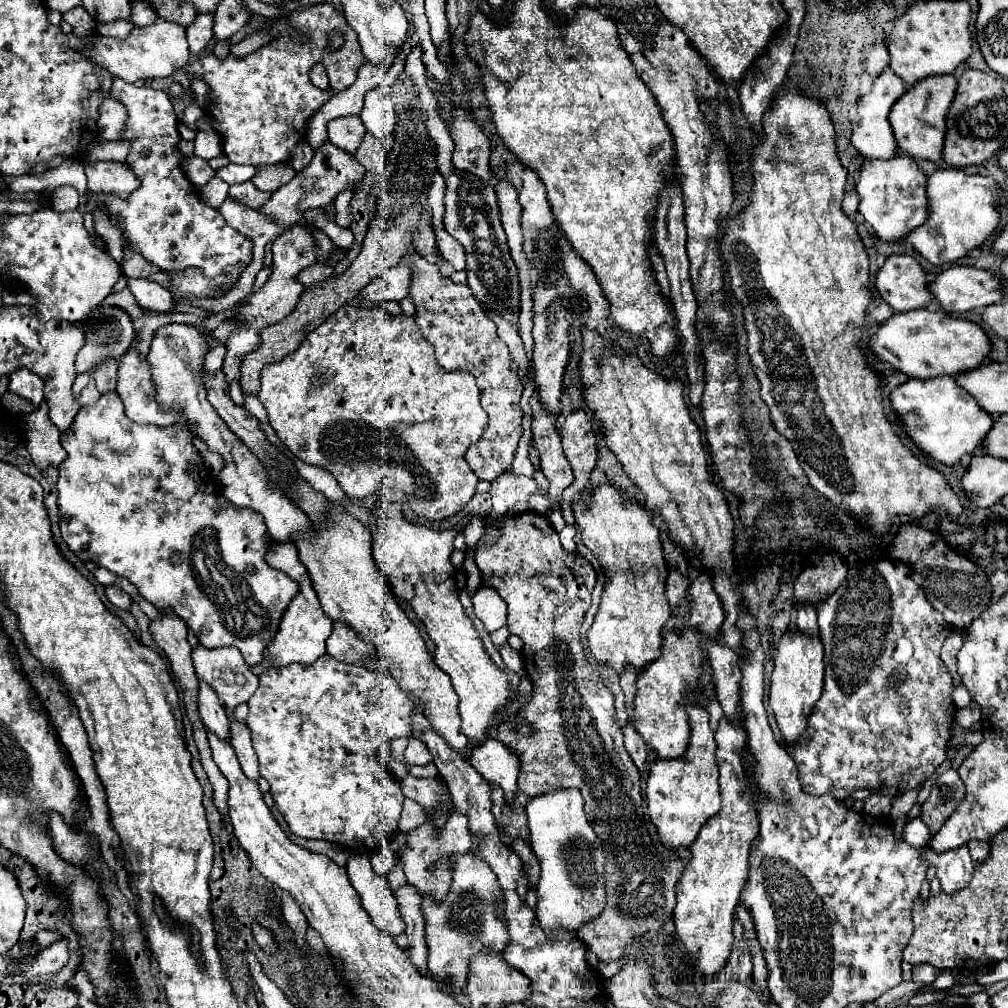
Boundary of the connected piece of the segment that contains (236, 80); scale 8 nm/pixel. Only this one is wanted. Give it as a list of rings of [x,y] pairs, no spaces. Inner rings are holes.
[[[315,4],[291,12],[287,20],[293,28],[289,36],[279,36],[245,58],[237,58],[235,54],[227,58],[207,54],[187,66],[187,78],[199,78],[209,88],[207,114],[215,122],[223,152],[233,164],[287,164],[295,146],[307,136],[309,118],[333,94],[349,88],[357,78],[357,70],[367,62],[357,34],[335,6]],[[331,30],[343,32],[343,48],[327,50],[327,34]],[[317,62],[327,70],[329,90],[319,90],[309,80],[309,70]]]

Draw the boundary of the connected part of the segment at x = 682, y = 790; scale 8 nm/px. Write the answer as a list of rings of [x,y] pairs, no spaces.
[[[699,704],[687,706],[691,722],[691,740],[687,752],[676,759],[657,759],[649,768],[647,806],[649,820],[667,850],[689,848],[701,826],[719,812],[719,772],[715,764],[715,738],[709,728],[709,714]]]

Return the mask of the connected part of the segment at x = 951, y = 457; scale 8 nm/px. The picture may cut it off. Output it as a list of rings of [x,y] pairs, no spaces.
[[[939,376],[939,378],[929,378],[929,380],[917,380],[911,378],[905,384],[897,386],[891,392],[891,406],[897,412],[897,416],[903,420],[903,424],[907,426],[907,434],[909,438],[933,460],[943,462],[947,466],[955,466],[959,464],[959,460],[965,454],[973,454],[975,450],[981,450],[985,436],[989,434],[989,430],[993,428],[993,416],[987,414],[985,410],[979,408],[979,404],[975,402],[975,398],[965,392],[963,388],[957,386],[955,378],[951,376]]]

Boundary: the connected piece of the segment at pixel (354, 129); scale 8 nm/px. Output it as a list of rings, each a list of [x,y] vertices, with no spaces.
[[[345,116],[345,118],[331,120],[327,124],[327,132],[329,132],[329,140],[333,146],[353,154],[359,148],[367,128],[363,126],[359,116]]]

